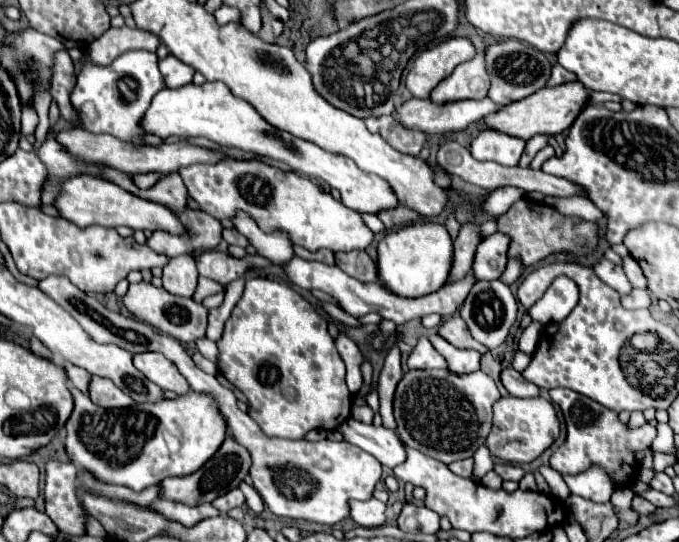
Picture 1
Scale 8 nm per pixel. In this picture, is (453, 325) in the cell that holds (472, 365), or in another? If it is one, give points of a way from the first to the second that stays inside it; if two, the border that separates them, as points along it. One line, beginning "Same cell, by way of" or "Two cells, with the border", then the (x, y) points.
Two cells, with the border (437, 331), (438, 334), (441, 335), (443, 339), (449, 341), (451, 345), (455, 345), (455, 347), (460, 347), (461, 349), (475, 350), (482, 354)

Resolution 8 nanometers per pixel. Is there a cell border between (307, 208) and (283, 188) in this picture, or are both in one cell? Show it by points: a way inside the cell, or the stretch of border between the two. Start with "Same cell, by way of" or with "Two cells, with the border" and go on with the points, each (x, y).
Same cell, by way of (297, 197)

